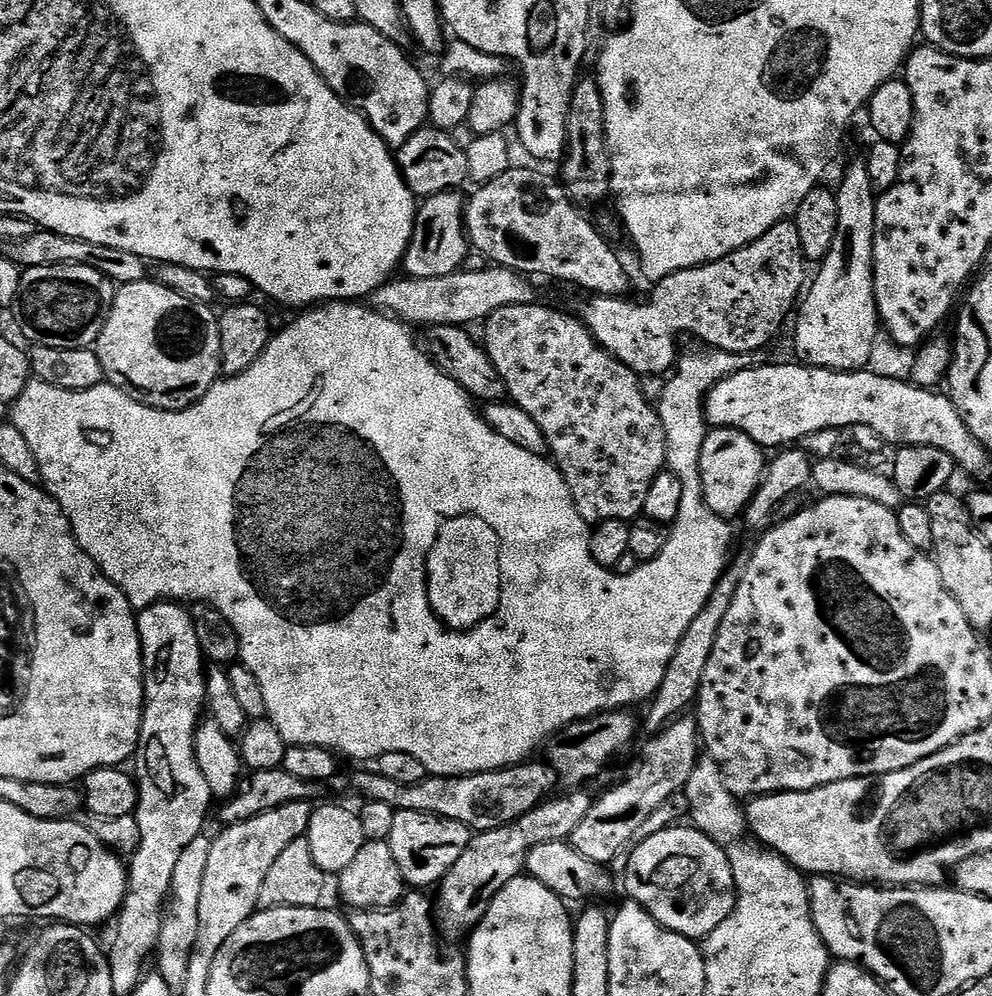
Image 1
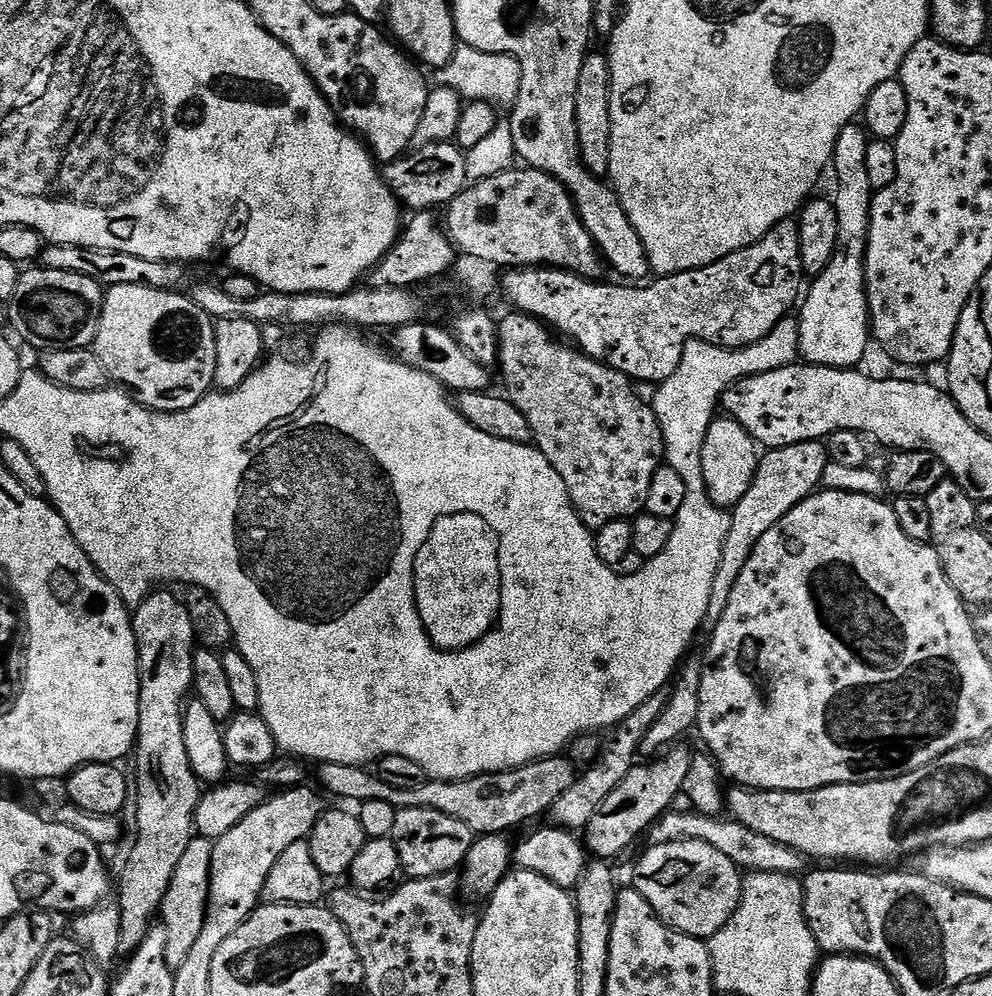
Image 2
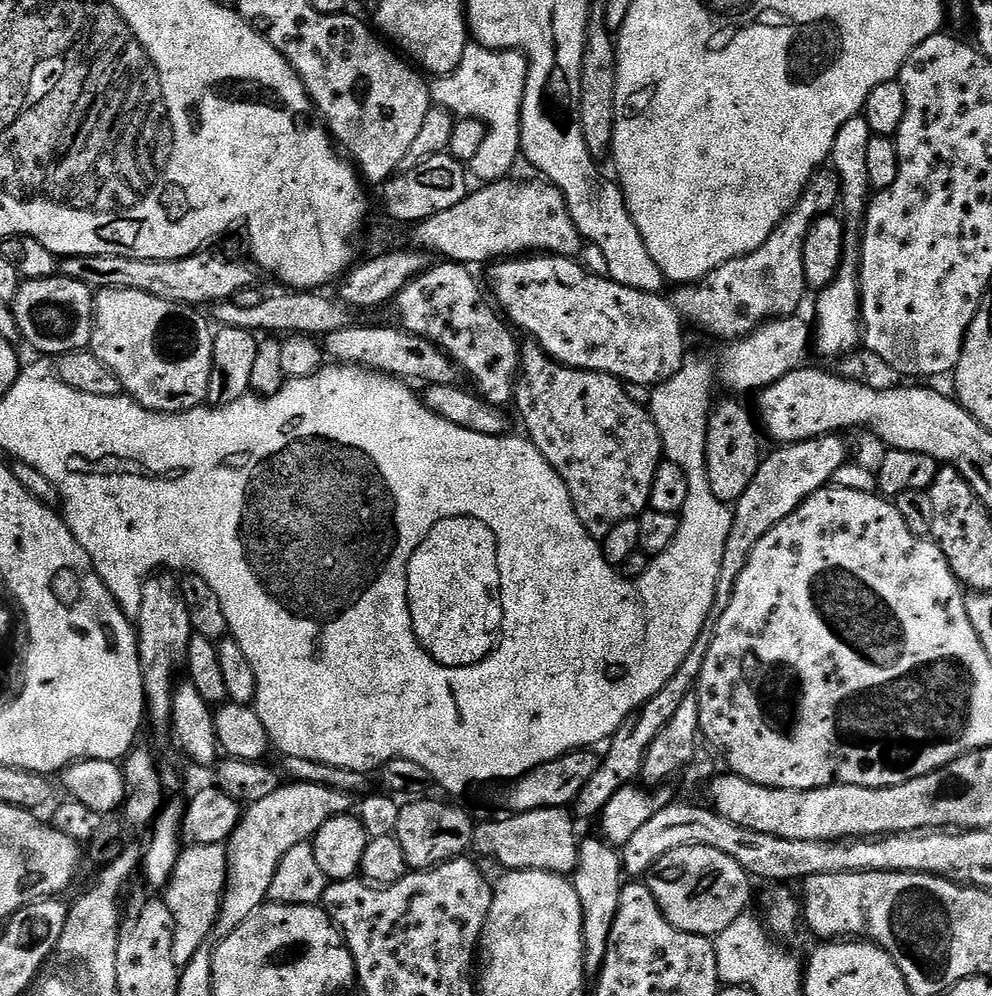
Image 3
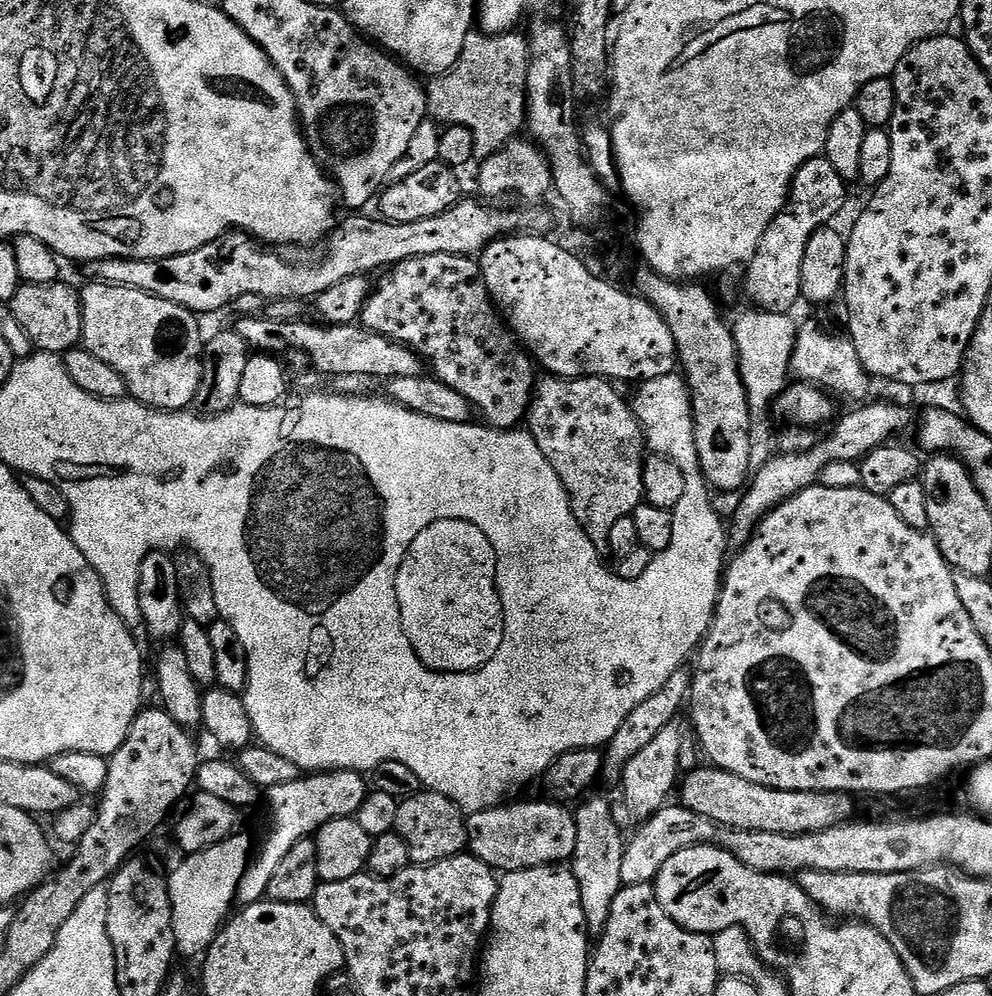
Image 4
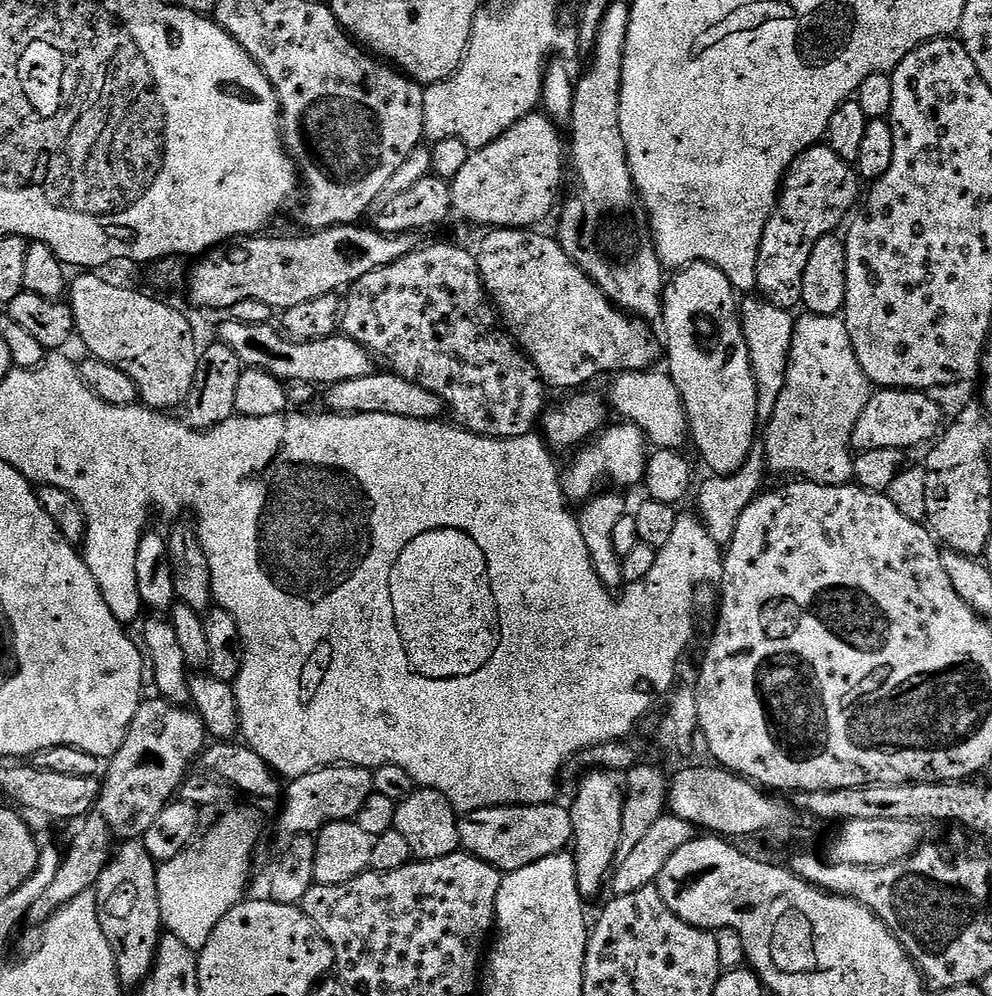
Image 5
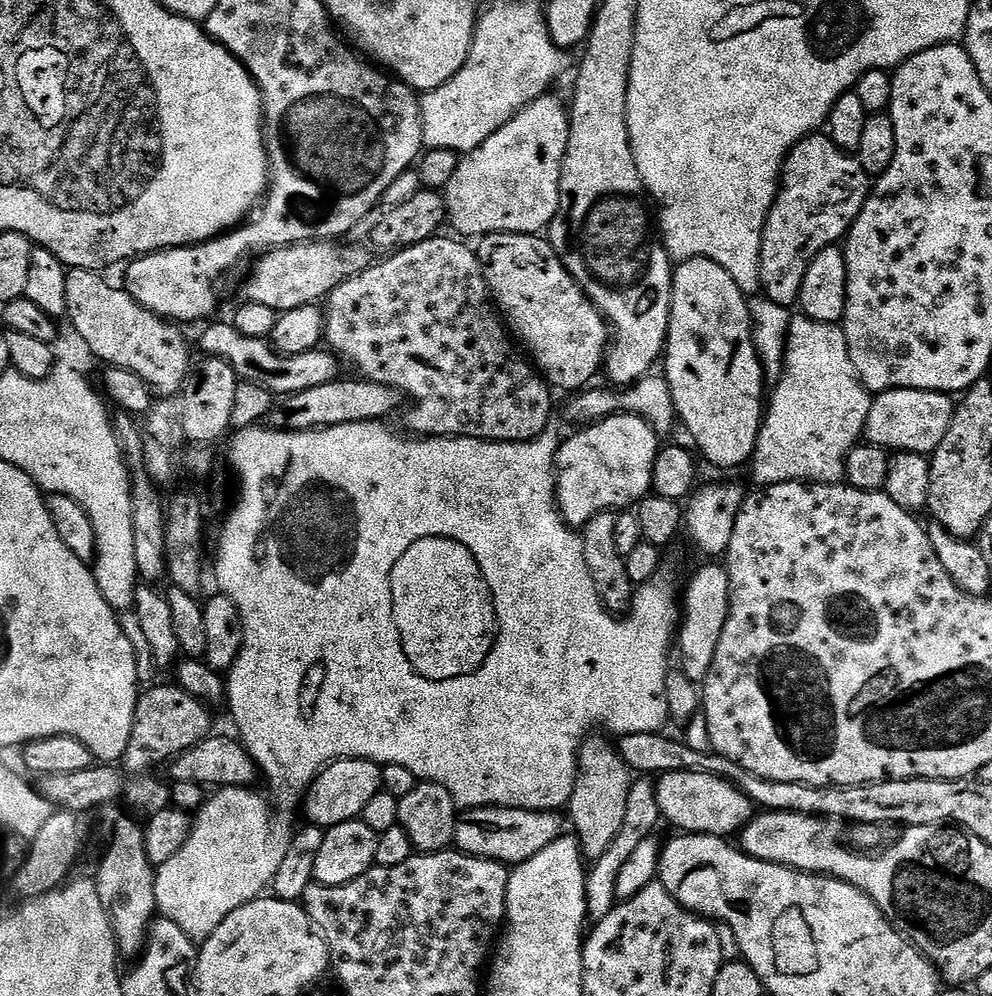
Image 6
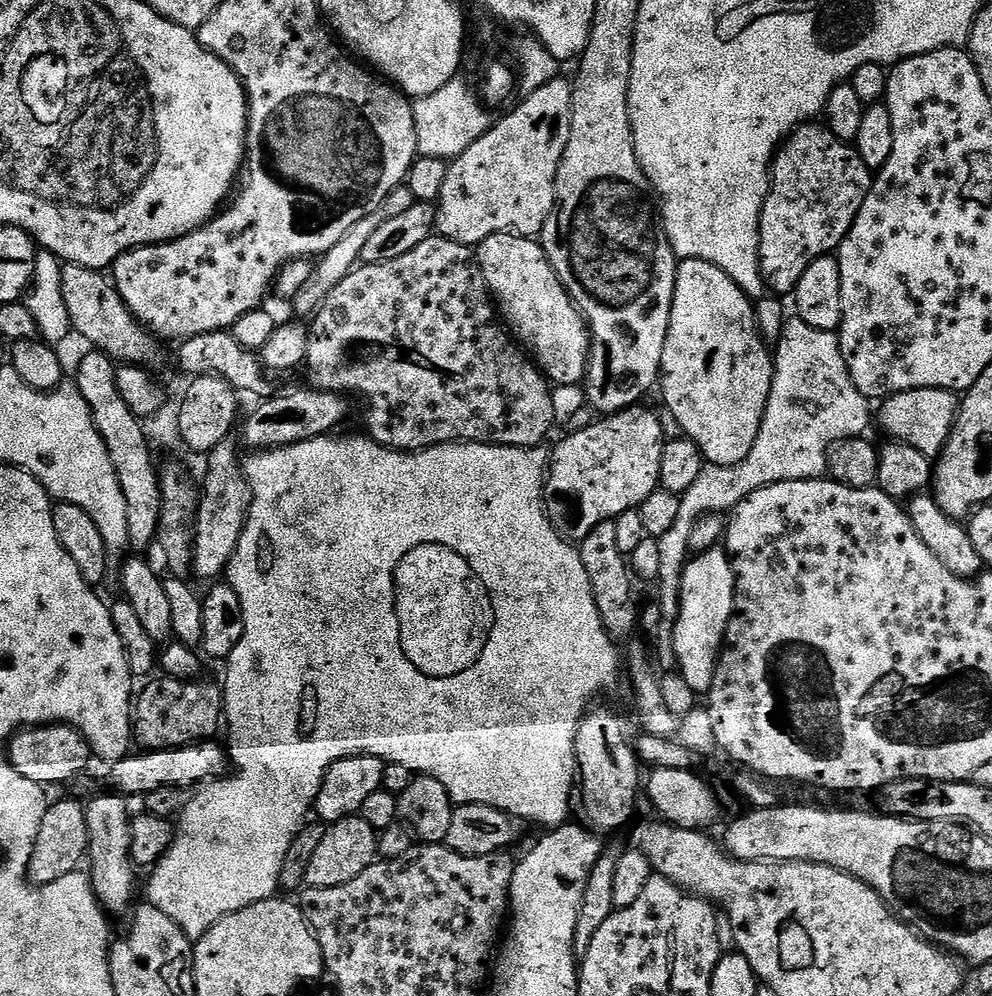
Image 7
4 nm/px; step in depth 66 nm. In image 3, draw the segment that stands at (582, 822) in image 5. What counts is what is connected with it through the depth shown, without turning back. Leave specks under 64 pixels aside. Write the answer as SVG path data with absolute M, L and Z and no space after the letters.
M607 839L580 840L580 853L576 871L571 877L574 900L580 903L580 943L584 957L584 970L589 977L600 975L600 967L606 958L606 946L610 942L610 930L614 926L614 914L618 914L618 898L626 883L622 856Z

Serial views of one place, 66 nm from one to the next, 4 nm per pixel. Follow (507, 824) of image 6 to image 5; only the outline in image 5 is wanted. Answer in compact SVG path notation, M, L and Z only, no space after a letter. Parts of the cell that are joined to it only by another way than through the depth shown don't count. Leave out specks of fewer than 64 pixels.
M560 802L483 808L463 813L459 821L461 849L494 866L502 874L542 862L542 858L563 852L572 843L572 814Z

